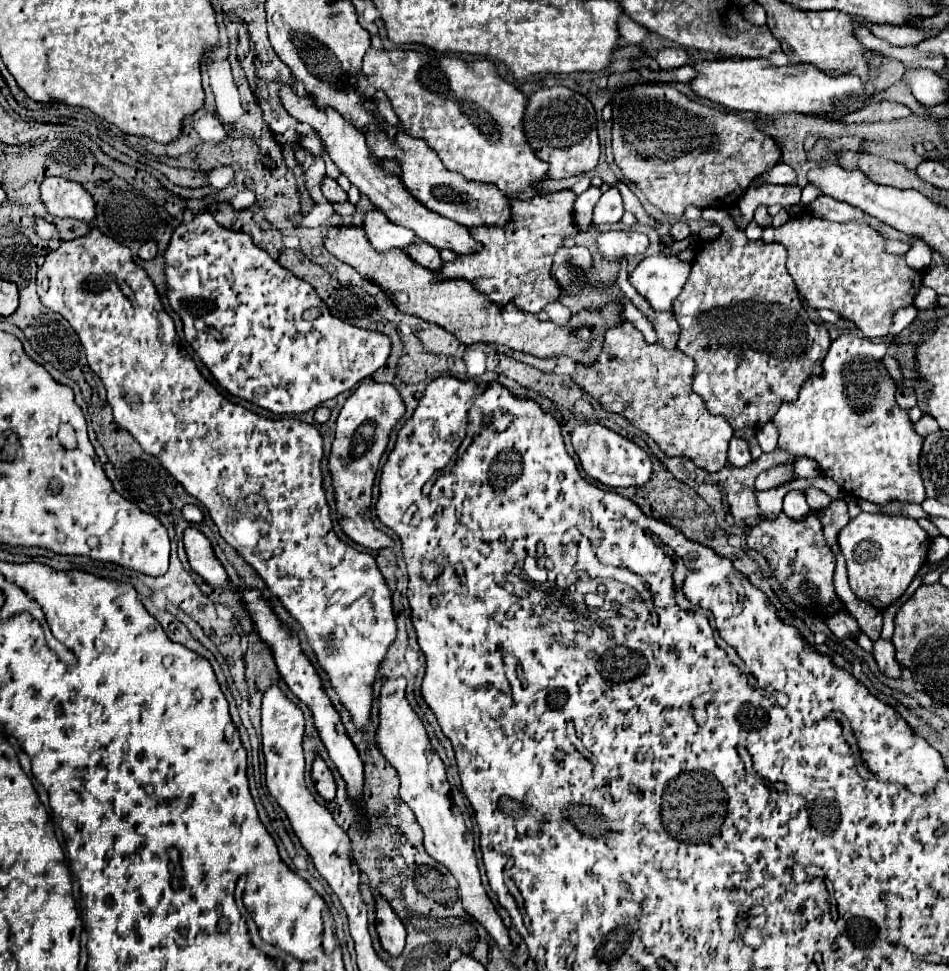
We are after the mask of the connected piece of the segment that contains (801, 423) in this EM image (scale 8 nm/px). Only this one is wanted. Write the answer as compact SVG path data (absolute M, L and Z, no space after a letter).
M844 333L832 341L826 359L822 361L822 373L810 377L800 389L800 397L794 403L784 403L774 415L774 423L780 429L778 447L790 451L796 459L806 455L814 459L826 477L832 477L844 493L860 497L864 501L886 505L890 501L922 503L926 499L920 477L920 451L922 437L914 431L908 413L900 409L894 399L896 383L888 377L882 363L886 355L886 343L872 343L858 333Z

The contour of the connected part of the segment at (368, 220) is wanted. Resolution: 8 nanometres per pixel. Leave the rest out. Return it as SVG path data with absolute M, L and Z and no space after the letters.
M378 209L364 213L364 225L362 227L366 231L368 241L372 243L372 247L376 251L386 251L390 247L404 249L404 247L408 247L408 243L416 241L416 235L410 229L404 229L404 227L390 223L388 217Z

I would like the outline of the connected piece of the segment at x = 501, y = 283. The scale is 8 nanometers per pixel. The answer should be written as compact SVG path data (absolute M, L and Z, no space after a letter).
M556 191L538 195L530 201L512 201L512 221L504 227L488 225L488 227L472 227L472 239L482 245L480 253L458 255L454 261L444 261L444 269L434 271L438 281L446 279L466 279L476 291L486 295L488 301L496 305L508 305L510 301L528 311L540 313L548 303L556 301L560 289L556 281L552 281L552 255L562 245L564 239L574 237L578 233L572 221L572 205L576 195L572 191Z

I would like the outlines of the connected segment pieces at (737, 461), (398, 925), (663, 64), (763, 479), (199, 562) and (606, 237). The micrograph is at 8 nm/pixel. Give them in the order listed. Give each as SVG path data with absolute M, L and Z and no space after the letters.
M732 437L730 441L730 449L728 449L728 463L730 465L736 465L736 467L744 467L752 461L750 457L750 449L748 449L748 443L744 439L738 439L738 437Z
M374 893L374 901L376 901L376 931L380 935L380 943L390 955L400 955L406 943L404 923L398 919L390 903L384 901L384 897Z
M666 47L660 49L656 53L656 61L660 65L660 69L674 69L674 67L682 67L688 63L688 55L684 49L676 49L676 47Z
M792 463L790 465L776 465L756 477L756 489L774 489L774 487L790 483L794 479L796 479L796 475L794 475Z
M188 527L184 531L182 541L184 541L184 547L186 547L190 567L198 575L202 575L208 585L212 585L212 587L228 585L226 571L224 571L222 563L216 559L214 551L212 551L212 545L202 531L198 531L196 527Z
M606 231L598 237L598 247L606 259L620 261L626 255L642 255L648 249L648 237L636 231Z

